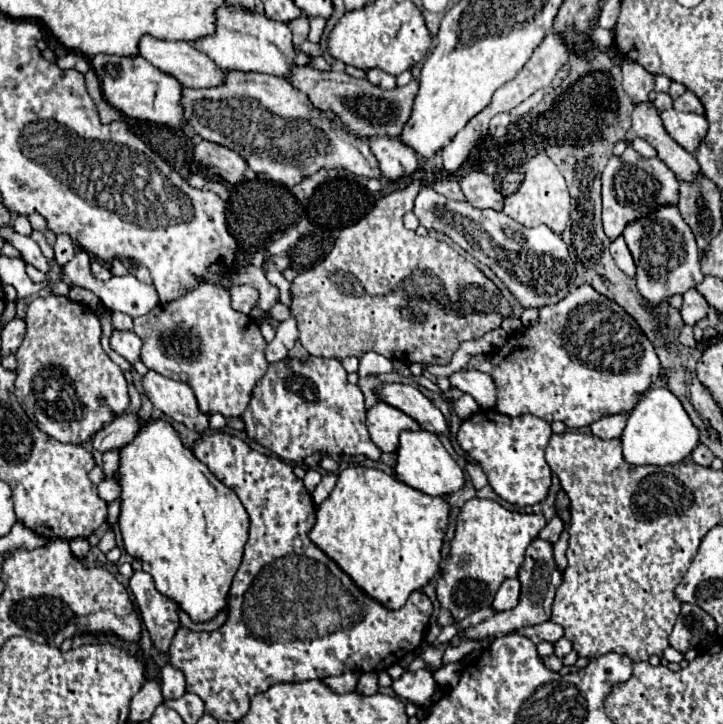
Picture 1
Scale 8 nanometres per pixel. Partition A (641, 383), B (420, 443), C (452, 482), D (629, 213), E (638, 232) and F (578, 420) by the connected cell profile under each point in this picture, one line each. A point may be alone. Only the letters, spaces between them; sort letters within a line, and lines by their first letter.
A F
B C
D
E

